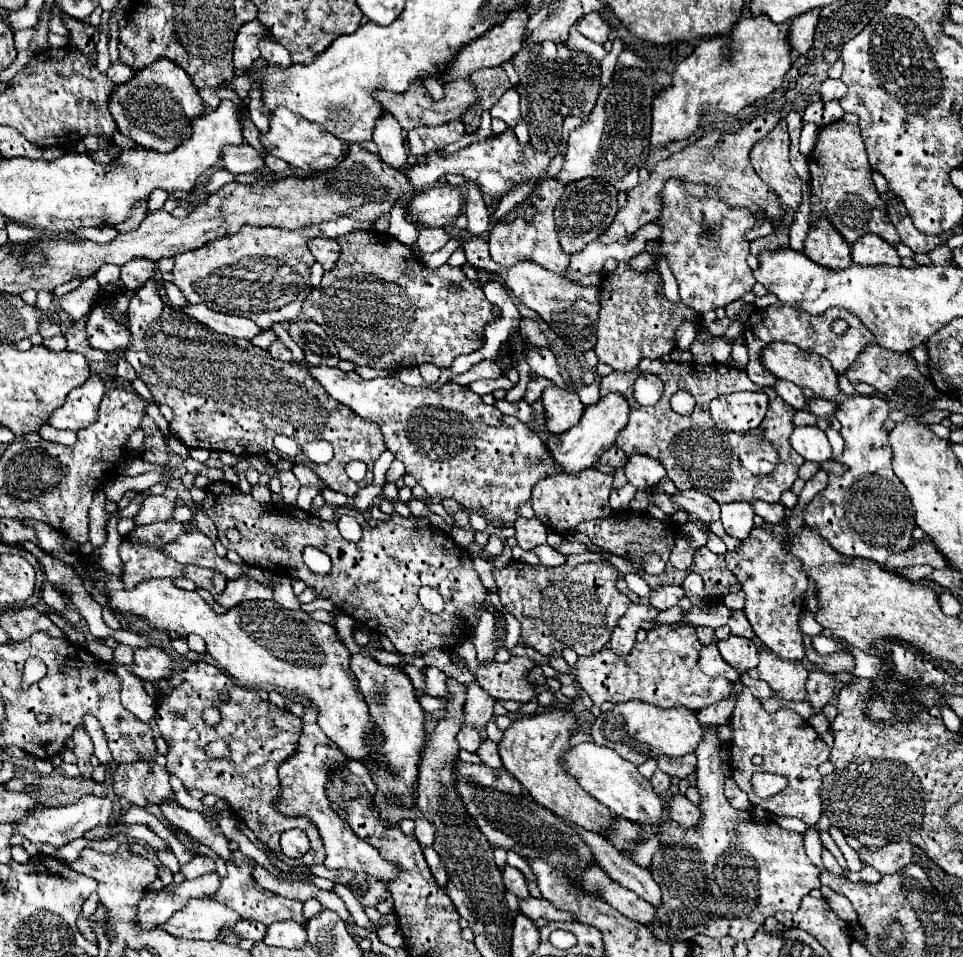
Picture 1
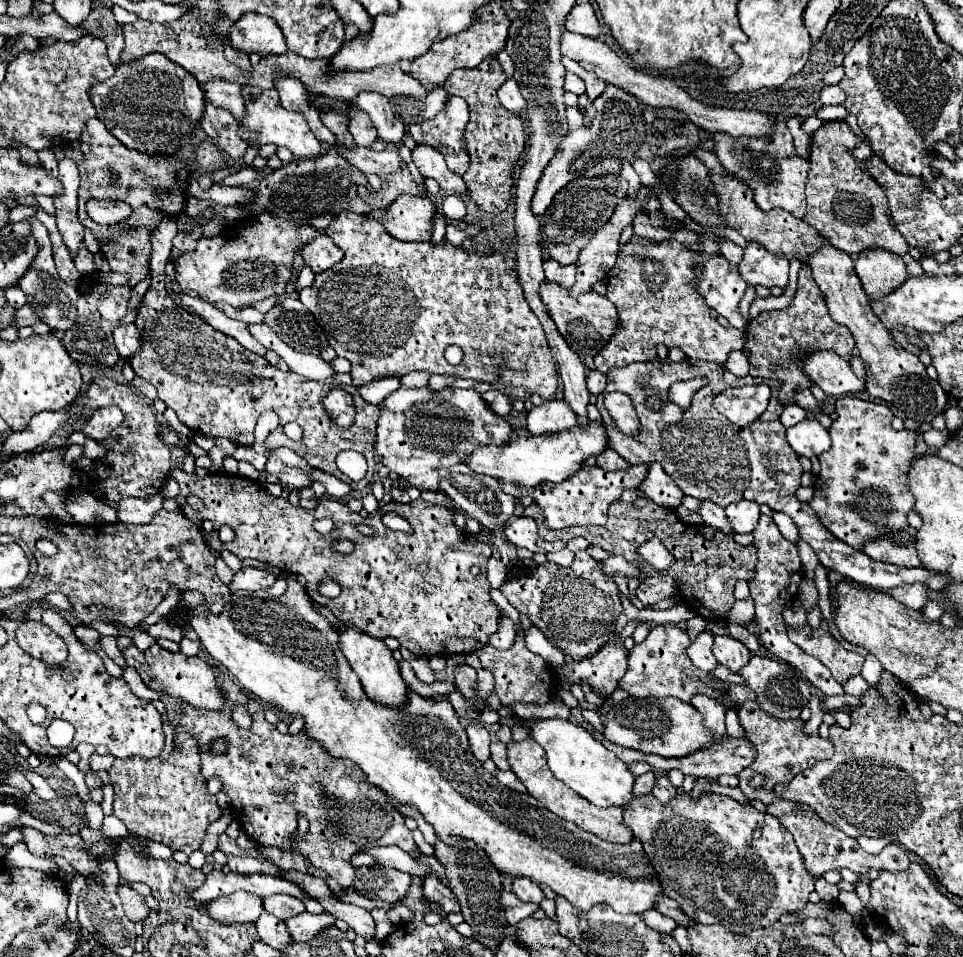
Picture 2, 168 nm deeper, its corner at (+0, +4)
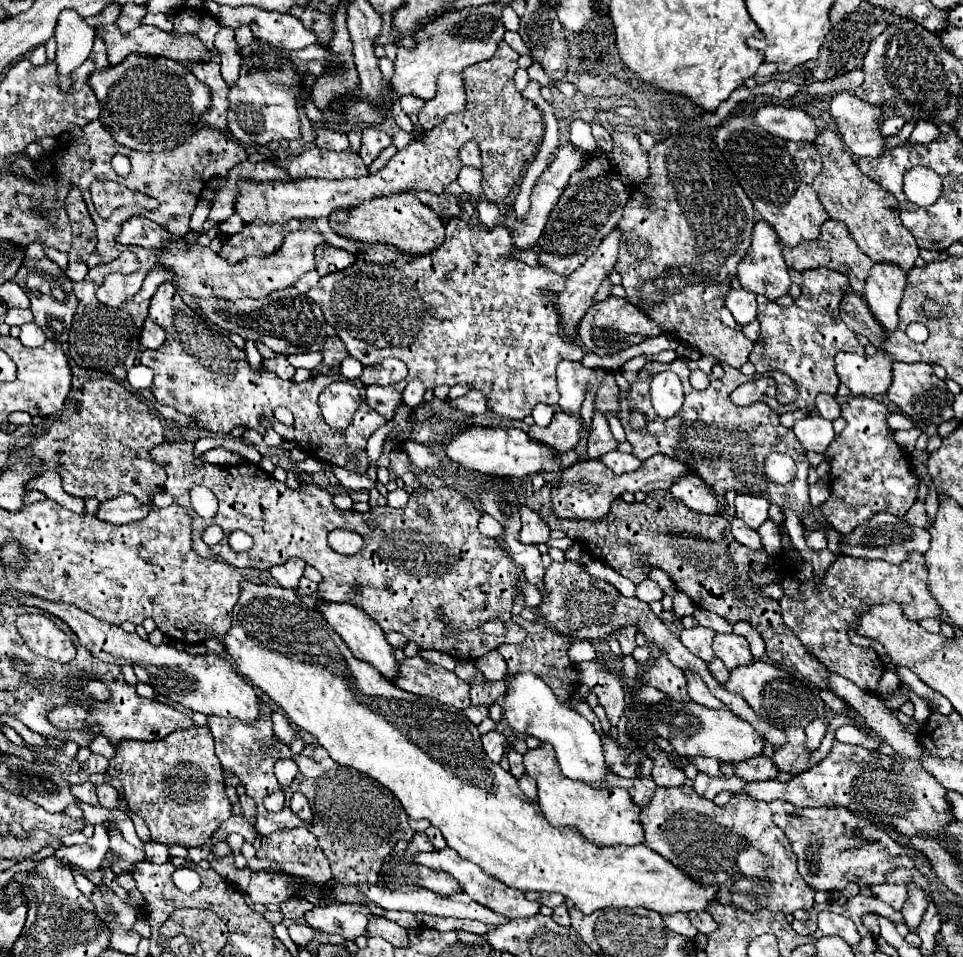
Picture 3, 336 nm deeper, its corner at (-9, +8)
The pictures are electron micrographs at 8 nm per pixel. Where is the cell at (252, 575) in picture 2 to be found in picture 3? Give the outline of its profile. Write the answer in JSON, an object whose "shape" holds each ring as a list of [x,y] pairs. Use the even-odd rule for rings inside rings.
{"shape":[[[288,559],[284,565],[276,565],[270,569],[270,575],[282,585],[282,587],[288,587],[288,589],[294,589],[304,573],[304,567],[306,563],[302,559]]]}

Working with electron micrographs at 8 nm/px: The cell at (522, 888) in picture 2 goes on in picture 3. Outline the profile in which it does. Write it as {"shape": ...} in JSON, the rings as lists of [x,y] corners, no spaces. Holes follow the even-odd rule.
{"shape":[[[526,893],[526,899],[532,899],[532,901],[538,901],[540,905],[546,905],[546,907],[558,907],[564,903],[564,895],[558,895],[558,893]]]}

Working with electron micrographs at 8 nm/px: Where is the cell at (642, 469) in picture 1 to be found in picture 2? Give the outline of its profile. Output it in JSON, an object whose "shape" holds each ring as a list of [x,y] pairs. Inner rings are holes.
{"shape":[[[659,463],[647,465],[647,475],[639,485],[639,491],[669,509],[675,509],[683,499],[683,491],[673,483],[673,479],[663,471],[663,467],[659,467]]]}

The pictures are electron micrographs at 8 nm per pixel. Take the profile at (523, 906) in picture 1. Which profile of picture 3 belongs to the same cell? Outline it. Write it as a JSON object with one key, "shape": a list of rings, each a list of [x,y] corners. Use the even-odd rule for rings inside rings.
{"shape":[[[446,847],[446,849],[442,849],[442,851],[432,851],[432,853],[414,855],[414,859],[416,859],[416,863],[426,865],[426,867],[432,867],[432,869],[436,869],[436,871],[448,871],[476,903],[480,903],[480,905],[484,905],[484,907],[488,907],[488,909],[492,909],[492,911],[496,911],[496,913],[502,913],[502,915],[506,915],[506,917],[510,917],[510,919],[516,919],[516,917],[532,917],[532,915],[536,915],[538,909],[540,909],[540,905],[538,905],[536,901],[528,901],[522,891],[512,889],[512,887],[506,887],[504,883],[500,883],[500,881],[496,881],[494,877],[486,875],[486,873],[484,873],[480,867],[476,867],[474,863],[460,859],[460,855],[456,855],[456,851],[452,851],[450,847]]]}

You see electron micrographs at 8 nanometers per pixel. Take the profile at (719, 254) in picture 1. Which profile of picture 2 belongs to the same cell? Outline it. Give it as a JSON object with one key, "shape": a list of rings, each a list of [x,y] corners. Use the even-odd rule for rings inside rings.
{"shape":[[[723,255],[705,257],[703,265],[695,267],[697,275],[697,291],[703,295],[707,305],[715,309],[719,315],[727,317],[731,327],[745,329],[747,319],[743,319],[737,311],[741,297],[747,291],[747,283],[739,275],[739,267],[729,263]]]}

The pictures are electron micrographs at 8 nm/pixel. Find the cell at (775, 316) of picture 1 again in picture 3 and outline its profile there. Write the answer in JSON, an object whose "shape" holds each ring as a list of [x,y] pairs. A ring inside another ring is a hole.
{"shape":[[[808,269],[802,271],[802,275],[802,295],[794,301],[792,307],[780,307],[764,299],[764,295],[758,295],[760,337],[754,343],[750,361],[756,367],[756,373],[778,369],[798,385],[798,399],[790,405],[772,405],[776,413],[788,413],[796,409],[804,409],[808,413],[814,411],[818,393],[836,395],[838,391],[840,380],[834,366],[836,353],[864,353],[864,347],[856,341],[856,335],[838,317],[836,305],[840,305],[846,295],[848,277],[830,269]]]}

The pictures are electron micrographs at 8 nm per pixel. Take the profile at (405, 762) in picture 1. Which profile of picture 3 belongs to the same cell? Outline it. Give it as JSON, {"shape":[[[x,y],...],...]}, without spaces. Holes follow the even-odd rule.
{"shape":[[[320,601],[316,609],[324,615],[324,619],[342,637],[342,641],[348,645],[348,649],[354,653],[354,657],[370,663],[386,679],[394,679],[394,675],[398,675],[398,665],[396,665],[396,659],[394,659],[394,649],[388,645],[388,641],[386,641],[382,629],[378,627],[378,623],[374,619],[368,619],[368,615],[364,611],[360,611],[360,607],[354,607],[354,605],[348,605],[348,603]]]}

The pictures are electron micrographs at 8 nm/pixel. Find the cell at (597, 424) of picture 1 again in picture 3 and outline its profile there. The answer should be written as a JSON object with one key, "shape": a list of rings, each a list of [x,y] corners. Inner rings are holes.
{"shape":[[[472,425],[468,431],[462,431],[460,435],[454,435],[450,441],[442,443],[442,449],[446,457],[470,471],[480,471],[494,477],[512,477],[522,479],[526,475],[536,475],[542,471],[554,471],[558,469],[560,455],[556,455],[550,447],[544,447],[542,443],[530,439],[524,431],[514,427],[480,427]]]}

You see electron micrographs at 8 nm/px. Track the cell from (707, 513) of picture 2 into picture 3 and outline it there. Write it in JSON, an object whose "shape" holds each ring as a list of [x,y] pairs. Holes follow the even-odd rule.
{"shape":[[[738,517],[732,519],[730,525],[732,525],[732,533],[734,533],[736,541],[740,541],[742,545],[746,545],[748,549],[762,549],[762,541],[760,541],[758,531],[750,529],[750,527],[748,527],[742,519],[738,519]]]}

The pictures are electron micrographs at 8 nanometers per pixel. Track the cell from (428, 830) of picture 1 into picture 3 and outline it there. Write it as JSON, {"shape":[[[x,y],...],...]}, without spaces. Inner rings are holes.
{"shape":[[[416,833],[416,835],[412,837],[412,841],[408,843],[406,853],[416,855],[416,853],[422,853],[422,851],[432,851],[432,849],[434,849],[434,847],[432,847],[430,839],[428,839],[424,833]]]}

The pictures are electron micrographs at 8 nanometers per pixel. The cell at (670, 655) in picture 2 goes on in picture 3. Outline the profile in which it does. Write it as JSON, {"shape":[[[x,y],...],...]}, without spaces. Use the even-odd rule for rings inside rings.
{"shape":[[[664,653],[654,661],[650,671],[642,677],[642,683],[656,687],[658,691],[666,693],[668,697],[672,697],[676,701],[688,701],[690,699],[686,693],[684,671],[674,667]]]}

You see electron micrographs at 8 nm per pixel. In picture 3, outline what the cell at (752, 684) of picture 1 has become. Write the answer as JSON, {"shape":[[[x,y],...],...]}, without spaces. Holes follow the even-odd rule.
{"shape":[[[714,659],[712,663],[708,663],[708,671],[714,675],[718,683],[724,683],[724,679],[730,677],[730,671],[724,667],[724,663],[720,663],[720,659]]]}

